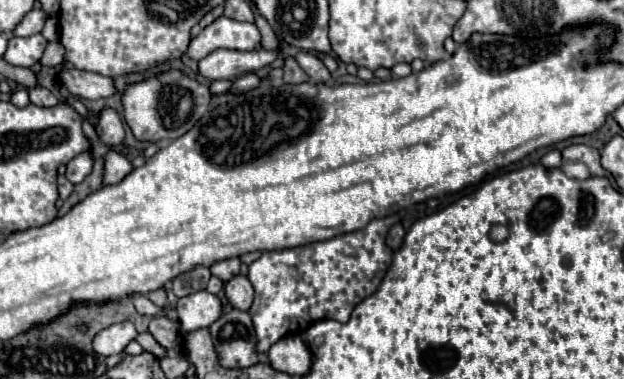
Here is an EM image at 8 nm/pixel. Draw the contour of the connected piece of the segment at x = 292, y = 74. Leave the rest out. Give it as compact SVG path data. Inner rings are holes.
M286 59L282 81L288 83L288 85L298 85L298 83L306 83L308 75L298 67L298 63L294 59Z

